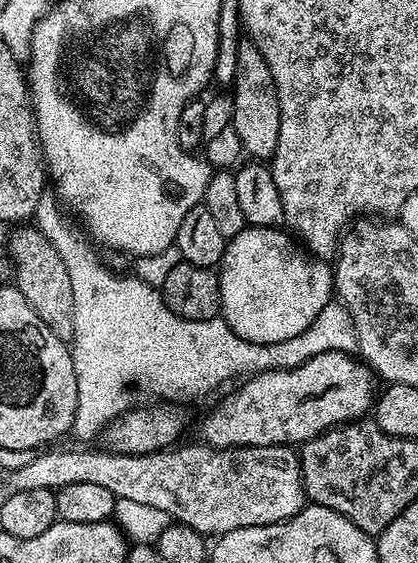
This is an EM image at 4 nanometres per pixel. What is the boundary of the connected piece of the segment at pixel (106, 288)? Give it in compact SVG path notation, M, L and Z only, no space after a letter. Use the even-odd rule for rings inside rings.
M46 190L39 198L33 220L43 238L47 238L49 244L59 250L59 258L63 258L63 266L67 266L67 274L71 277L71 291L75 293L75 334L71 341L77 379L74 433L100 433L103 428L101 412L128 412L131 407L129 388L217 388L228 380L248 378L259 372L270 372L273 368L294 368L324 352L357 352L357 338L351 314L339 302L330 302L323 306L323 310L319 310L319 318L315 318L315 322L311 322L311 326L307 326L303 334L287 338L287 342L278 344L247 342L239 338L239 334L235 334L235 330L231 330L231 326L227 326L223 318L184 320L165 305L165 300L154 285L143 282L136 274L116 276L107 265L101 264L100 258L97 257L98 249L88 239L77 240L76 230L65 221L60 207L62 208L62 205L56 195Z

